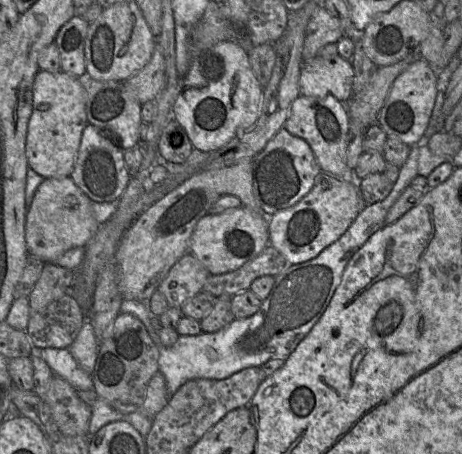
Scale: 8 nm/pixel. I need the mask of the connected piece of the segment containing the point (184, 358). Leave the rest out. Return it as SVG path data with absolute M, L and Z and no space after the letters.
M418 145L411 146L408 158L401 166L399 177L389 195L379 202L366 204L339 239L315 258L290 265L275 276L270 294L251 317L234 319L225 328L214 333L179 335L173 346L164 347L156 332L160 328L159 316L151 316L146 302L123 300L120 313L128 313L138 318L158 347L158 372L165 378L169 396L189 380L223 380L243 369L261 367L272 359L286 360L323 316L353 255L377 230L386 225L385 217L388 210L402 191L410 185L412 179L418 175L418 158Z

